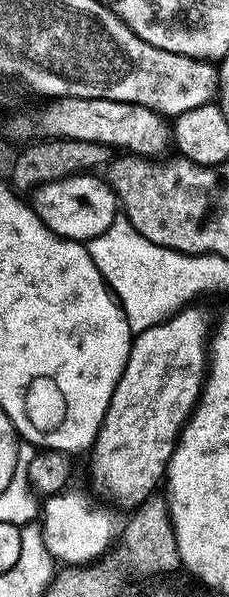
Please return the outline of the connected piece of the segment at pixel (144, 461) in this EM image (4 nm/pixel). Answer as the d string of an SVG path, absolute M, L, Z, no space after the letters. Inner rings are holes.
M187 307L174 317L137 334L130 342L128 363L116 391L112 391L112 403L104 415L104 423L96 435L90 456L90 477L94 485L110 501L115 501L125 511L133 511L140 503L155 496L157 487L166 476L166 464L174 450L174 444L182 434L198 396L202 393L202 382L208 372L208 325L201 311Z

